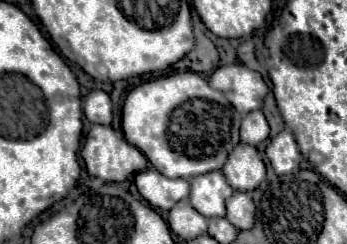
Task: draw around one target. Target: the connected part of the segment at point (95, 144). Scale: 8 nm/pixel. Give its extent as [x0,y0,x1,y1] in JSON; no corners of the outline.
[81,124,147,182]

